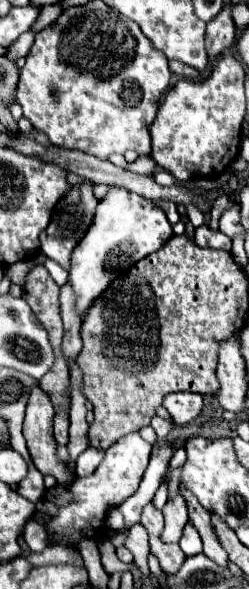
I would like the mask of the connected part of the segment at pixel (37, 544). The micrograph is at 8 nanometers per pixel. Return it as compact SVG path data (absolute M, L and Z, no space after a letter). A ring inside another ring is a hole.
M30 520L26 524L26 530L24 530L24 540L30 546L30 550L34 550L34 552L44 550L46 548L46 544L44 544L44 526L38 524L36 520Z

